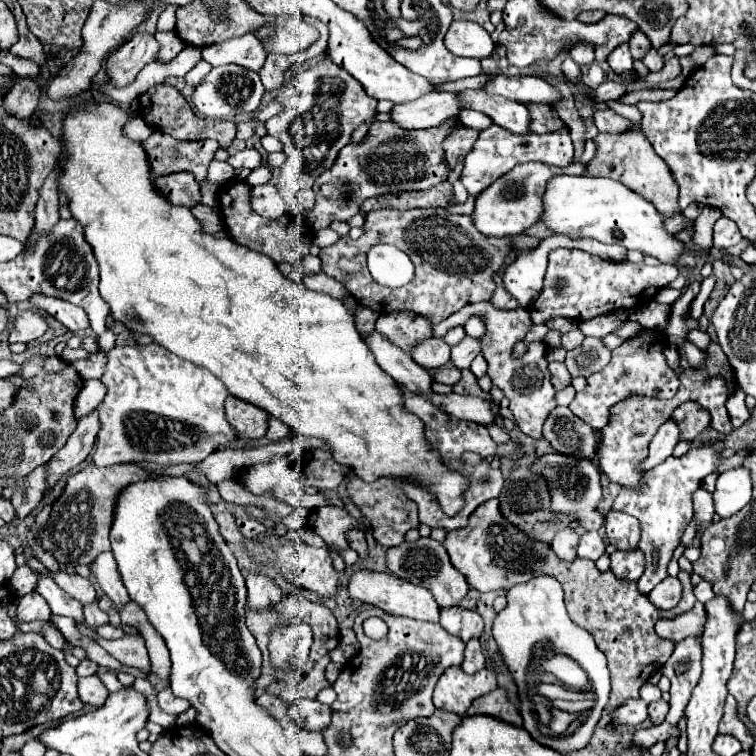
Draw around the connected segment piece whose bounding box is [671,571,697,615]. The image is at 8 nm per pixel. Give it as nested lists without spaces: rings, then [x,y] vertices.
[[[681,573],[681,581],[683,581],[683,599],[681,599],[681,603],[675,607],[675,609],[671,609],[671,613],[673,615],[681,615],[681,613],[685,613],[685,611],[691,611],[693,609],[693,605],[695,605],[695,595],[693,595],[693,591],[691,591],[691,579],[689,579],[691,575],[689,573]]]

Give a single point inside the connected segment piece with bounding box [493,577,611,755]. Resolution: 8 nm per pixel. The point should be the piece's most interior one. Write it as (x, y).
(535, 613)

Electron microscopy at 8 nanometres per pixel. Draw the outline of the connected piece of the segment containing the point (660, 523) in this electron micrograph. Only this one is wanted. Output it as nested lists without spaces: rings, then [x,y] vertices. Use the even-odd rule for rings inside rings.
[[[697,447],[691,449],[687,455],[683,455],[681,459],[669,457],[663,465],[657,465],[655,469],[651,469],[645,474],[641,480],[645,488],[629,490],[622,488],[615,499],[612,510],[622,511],[627,515],[633,515],[639,519],[641,523],[641,539],[639,539],[639,549],[645,553],[645,573],[641,575],[641,579],[637,581],[637,589],[643,595],[649,595],[653,591],[653,587],[657,583],[661,583],[667,577],[667,565],[673,557],[675,547],[679,545],[685,527],[691,523],[693,519],[693,503],[691,503],[691,493],[695,489],[701,487],[703,479],[715,471],[717,461],[721,457],[733,457],[735,451],[733,449],[725,449],[721,455],[717,451],[713,451],[711,447]],[[651,551],[659,551],[661,555],[661,563],[657,563],[657,569],[653,569],[651,563]]]

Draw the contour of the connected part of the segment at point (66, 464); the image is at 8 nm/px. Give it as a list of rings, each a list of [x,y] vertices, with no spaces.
[[[93,411],[91,415],[83,417],[77,423],[77,429],[73,431],[73,435],[67,439],[65,447],[59,449],[51,461],[47,463],[47,477],[45,477],[45,493],[51,491],[51,487],[57,485],[57,481],[69,473],[73,467],[77,467],[79,463],[83,463],[87,459],[87,455],[93,449],[95,437],[99,431],[99,415],[97,411]]]

